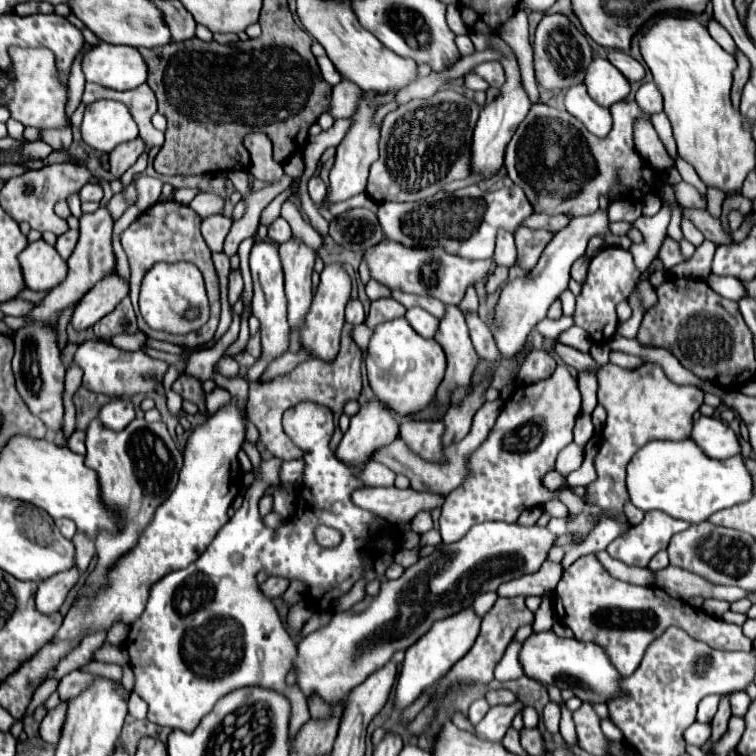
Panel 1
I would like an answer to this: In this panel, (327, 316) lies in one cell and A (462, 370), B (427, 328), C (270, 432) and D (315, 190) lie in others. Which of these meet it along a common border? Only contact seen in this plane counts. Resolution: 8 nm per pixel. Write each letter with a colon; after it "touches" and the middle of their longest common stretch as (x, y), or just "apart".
A: apart
B: apart
C: touches (338, 347)
D: apart

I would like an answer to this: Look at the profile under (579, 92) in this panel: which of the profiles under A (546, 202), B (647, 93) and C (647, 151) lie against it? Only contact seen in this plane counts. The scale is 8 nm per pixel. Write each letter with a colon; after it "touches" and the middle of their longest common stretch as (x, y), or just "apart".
A: touches (587, 128)
B: apart
C: apart

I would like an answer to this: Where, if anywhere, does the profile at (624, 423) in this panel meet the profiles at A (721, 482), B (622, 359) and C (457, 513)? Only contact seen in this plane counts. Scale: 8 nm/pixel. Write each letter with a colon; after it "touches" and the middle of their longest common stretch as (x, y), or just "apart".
A: touches (638, 451)
B: touches (624, 367)
C: touches (586, 513)

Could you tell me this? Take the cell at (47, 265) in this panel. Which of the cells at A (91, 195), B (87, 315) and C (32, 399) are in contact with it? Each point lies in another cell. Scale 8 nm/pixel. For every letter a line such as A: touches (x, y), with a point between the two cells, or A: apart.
A: apart
B: apart
C: touches (62, 279)

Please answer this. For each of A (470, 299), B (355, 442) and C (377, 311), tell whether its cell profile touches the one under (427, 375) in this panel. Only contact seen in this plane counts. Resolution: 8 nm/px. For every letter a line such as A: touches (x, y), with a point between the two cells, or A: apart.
A: apart
B: touches (388, 404)
C: touches (388, 319)

